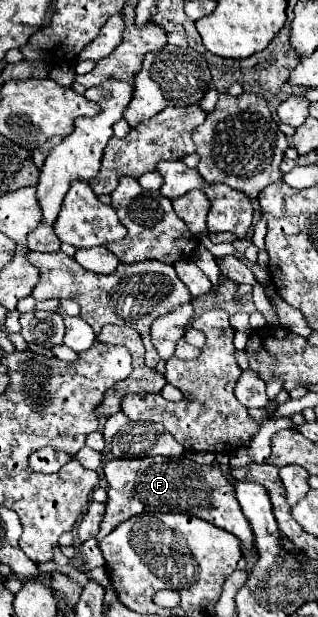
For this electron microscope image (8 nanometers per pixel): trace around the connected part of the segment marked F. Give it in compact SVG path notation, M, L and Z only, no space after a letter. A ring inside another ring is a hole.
M138 457L138 459L112 459L104 465L104 479L108 483L106 515L100 525L98 541L102 541L118 523L138 513L186 513L200 517L228 533L236 535L248 549L254 547L254 533L250 521L242 513L234 495L234 485L214 465L198 465L186 457Z

